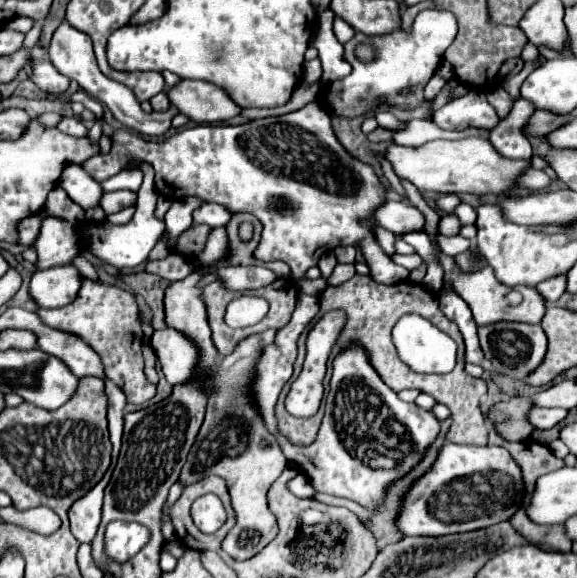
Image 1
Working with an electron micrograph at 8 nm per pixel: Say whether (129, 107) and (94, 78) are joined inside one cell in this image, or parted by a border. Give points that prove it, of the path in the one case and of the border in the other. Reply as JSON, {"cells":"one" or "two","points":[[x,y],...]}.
{"cells":"one","points":[[112,90]]}

